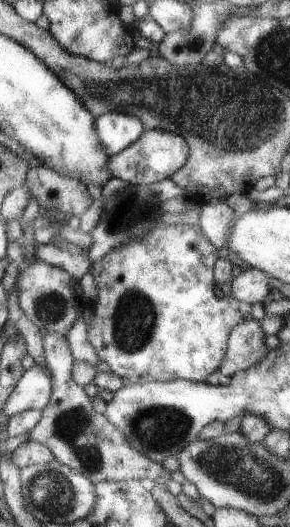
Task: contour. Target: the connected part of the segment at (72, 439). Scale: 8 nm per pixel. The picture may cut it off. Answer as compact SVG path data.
M48 333L44 336L42 347L46 355L46 365L52 373L52 395L48 405L42 410L40 423L28 433L26 442L45 444L61 465L86 475L93 483L126 479L152 479L154 483L162 485L168 483L171 473L164 469L161 463L154 463L149 456L142 455L105 415L94 411L92 399L71 375L75 360L69 349L67 337L58 333Z

